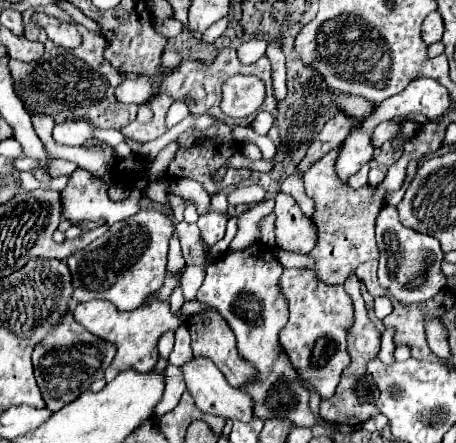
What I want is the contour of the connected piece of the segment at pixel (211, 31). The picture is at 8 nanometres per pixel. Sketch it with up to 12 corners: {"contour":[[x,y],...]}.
{"contour":[[226,18],[204,30],[200,42],[212,44],[224,30]]}

